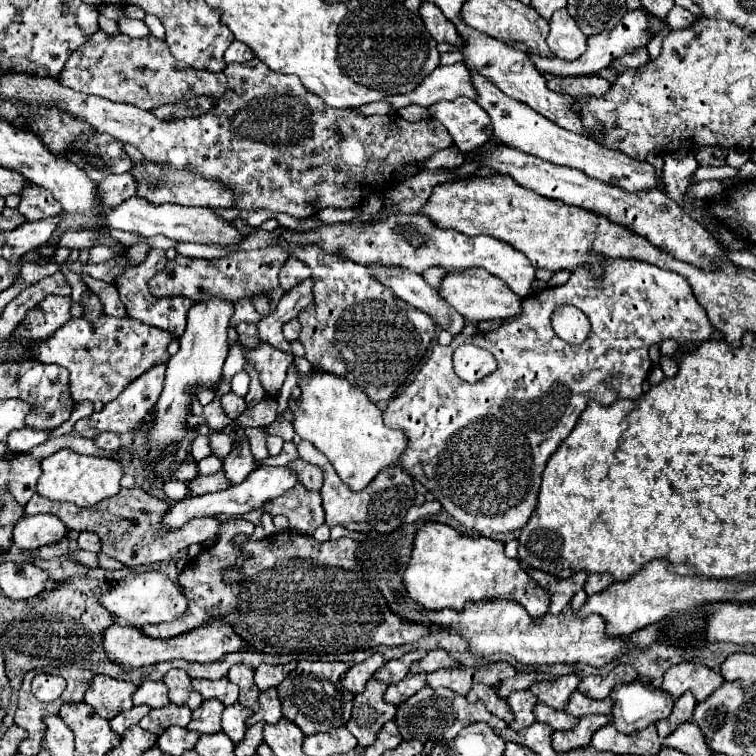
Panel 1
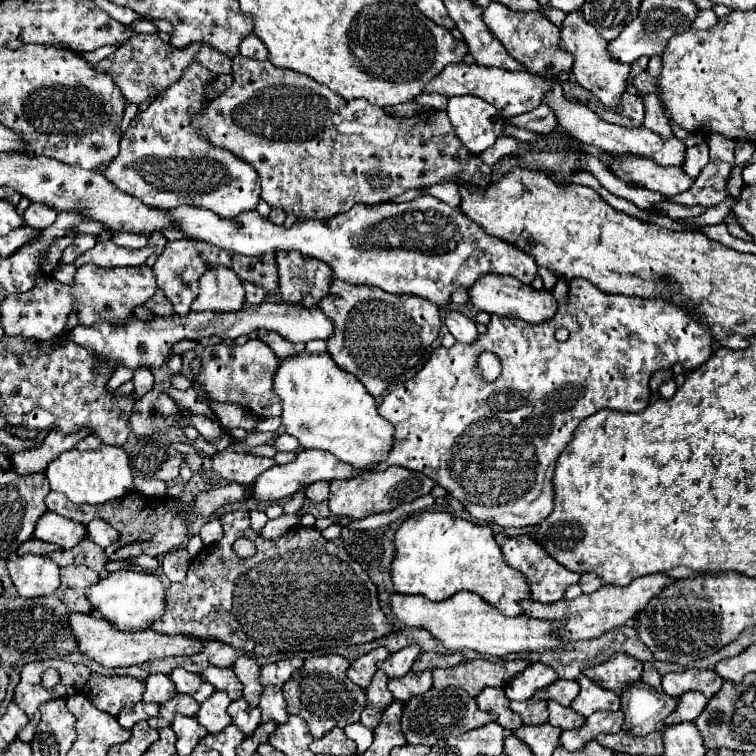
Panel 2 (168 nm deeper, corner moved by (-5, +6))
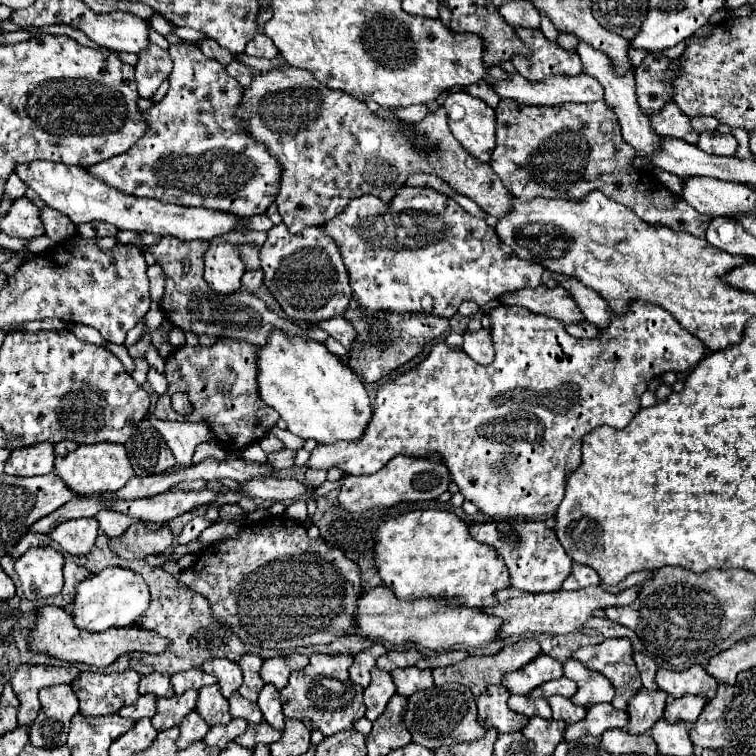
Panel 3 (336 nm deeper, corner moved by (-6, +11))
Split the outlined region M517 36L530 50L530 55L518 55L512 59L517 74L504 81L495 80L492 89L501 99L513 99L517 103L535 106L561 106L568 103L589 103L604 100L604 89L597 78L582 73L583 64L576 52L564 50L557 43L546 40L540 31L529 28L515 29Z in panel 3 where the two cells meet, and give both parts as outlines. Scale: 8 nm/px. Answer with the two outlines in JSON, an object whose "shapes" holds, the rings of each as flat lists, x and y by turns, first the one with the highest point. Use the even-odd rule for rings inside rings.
{"shapes":[[[529,28,515,29,517,36,530,50,530,55,518,55,512,59,512,64,530,83,540,83,555,75,579,76,583,64,576,52,564,50,557,43,546,40,540,31,530,31]],[[514,73,504,81,495,80,491,86,501,99,513,99,517,103,535,106,561,106,568,103,589,103,604,100,604,89,597,78,580,74,579,76,555,75,540,83,530,83,521,74]]]}

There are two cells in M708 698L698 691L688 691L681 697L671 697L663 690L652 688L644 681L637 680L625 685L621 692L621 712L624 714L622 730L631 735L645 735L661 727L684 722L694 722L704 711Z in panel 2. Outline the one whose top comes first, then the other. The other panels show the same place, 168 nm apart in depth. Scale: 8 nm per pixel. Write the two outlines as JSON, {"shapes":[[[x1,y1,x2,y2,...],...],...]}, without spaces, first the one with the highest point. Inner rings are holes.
{"shapes":[[[637,680,621,692,622,730,631,735,645,735,662,727,663,721,676,710,678,698]],[[688,691,678,698,678,706,663,721,662,727,684,722,694,722,704,711,708,698,698,691]]]}

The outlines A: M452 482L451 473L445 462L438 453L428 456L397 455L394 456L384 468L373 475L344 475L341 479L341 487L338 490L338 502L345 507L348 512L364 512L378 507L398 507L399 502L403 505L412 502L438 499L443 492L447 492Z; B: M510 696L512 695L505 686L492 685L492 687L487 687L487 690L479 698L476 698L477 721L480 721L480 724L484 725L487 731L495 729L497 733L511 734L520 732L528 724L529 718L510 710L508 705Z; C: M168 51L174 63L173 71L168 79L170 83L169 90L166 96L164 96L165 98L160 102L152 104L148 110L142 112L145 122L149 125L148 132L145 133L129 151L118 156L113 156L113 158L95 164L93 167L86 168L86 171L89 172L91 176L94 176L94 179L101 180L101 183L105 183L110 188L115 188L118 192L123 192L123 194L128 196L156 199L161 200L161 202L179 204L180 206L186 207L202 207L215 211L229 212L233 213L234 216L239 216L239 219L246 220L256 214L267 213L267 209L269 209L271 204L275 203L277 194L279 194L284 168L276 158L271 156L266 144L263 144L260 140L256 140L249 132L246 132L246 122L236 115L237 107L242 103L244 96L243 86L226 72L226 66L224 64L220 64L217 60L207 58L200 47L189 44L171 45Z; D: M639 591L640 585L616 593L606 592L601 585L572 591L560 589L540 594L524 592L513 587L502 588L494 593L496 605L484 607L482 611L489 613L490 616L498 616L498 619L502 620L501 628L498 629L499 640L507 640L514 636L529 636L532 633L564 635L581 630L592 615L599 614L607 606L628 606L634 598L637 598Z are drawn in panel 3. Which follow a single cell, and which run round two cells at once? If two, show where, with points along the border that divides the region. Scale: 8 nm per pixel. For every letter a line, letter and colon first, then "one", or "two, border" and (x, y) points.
A: one
B: one
C: one
D: one

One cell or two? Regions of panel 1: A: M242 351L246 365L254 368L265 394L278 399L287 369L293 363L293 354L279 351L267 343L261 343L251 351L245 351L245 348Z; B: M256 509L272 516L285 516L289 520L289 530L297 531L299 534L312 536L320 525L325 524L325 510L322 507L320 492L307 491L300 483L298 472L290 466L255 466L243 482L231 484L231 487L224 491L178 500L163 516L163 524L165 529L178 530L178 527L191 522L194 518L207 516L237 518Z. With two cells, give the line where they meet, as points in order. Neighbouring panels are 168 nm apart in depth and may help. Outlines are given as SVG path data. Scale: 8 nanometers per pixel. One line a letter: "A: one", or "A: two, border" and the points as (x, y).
A: one
B: two, border (299, 481), (290, 490), (268, 501), (262, 509)

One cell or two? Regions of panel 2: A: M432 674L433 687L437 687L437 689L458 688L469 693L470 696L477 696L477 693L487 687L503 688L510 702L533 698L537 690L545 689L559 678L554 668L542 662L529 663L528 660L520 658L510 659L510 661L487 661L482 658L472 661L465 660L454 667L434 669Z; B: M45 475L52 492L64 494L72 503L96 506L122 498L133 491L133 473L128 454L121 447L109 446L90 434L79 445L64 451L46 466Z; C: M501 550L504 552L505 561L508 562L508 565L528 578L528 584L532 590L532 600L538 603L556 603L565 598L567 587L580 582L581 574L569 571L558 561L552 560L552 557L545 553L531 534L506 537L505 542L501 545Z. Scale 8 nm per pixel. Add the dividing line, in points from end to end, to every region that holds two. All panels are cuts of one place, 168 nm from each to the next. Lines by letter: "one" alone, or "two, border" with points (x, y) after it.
A: two, border (530, 663), (518, 672), (503, 688)
B: two, border (104, 443), (93, 450), (79, 450), (75, 448)
C: one

